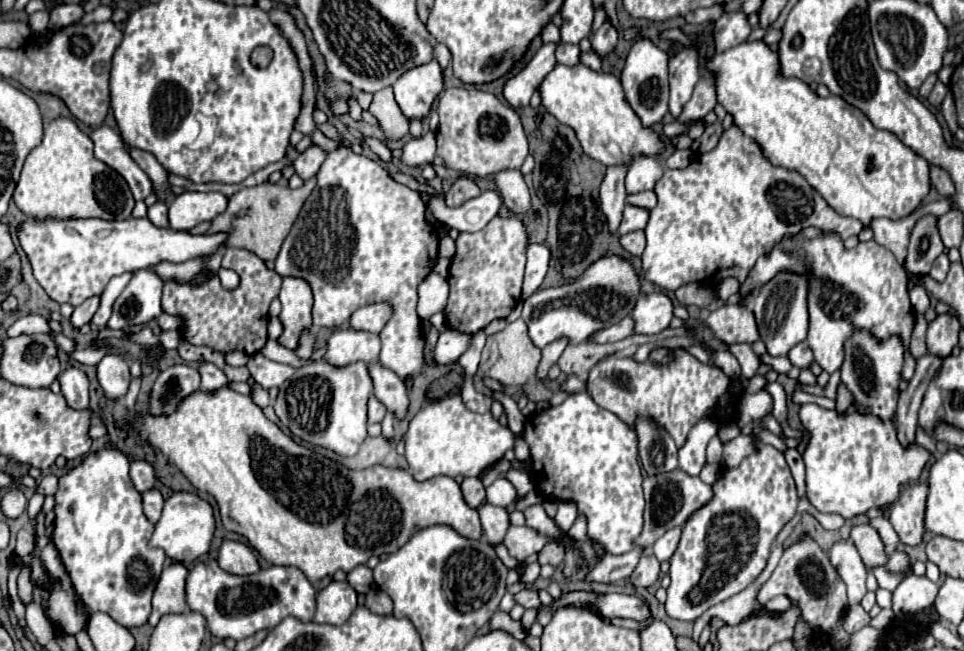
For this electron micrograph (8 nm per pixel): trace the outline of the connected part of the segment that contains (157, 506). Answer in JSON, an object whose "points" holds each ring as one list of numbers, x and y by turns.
{"points":[[157,489,143,493,143,511,151,523,159,521,159,515,163,511,163,503,165,503,165,499]]}

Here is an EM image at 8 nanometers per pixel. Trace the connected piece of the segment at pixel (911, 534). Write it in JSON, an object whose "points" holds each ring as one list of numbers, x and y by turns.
{"points":[[915,483,907,487,899,501,889,511,889,521,893,523,899,539,905,545,919,545,925,533,923,515,925,515,925,499,929,487,925,483]]}

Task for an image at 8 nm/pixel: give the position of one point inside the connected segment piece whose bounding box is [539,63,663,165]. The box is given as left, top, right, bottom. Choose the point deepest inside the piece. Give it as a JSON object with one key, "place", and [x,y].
{"place":[591,102]}

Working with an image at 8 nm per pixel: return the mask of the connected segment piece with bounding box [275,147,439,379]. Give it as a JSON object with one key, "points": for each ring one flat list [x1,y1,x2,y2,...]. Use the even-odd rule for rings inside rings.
{"points":[[351,149,331,151,317,173,317,187,305,201,293,229,289,231,283,247,275,259,275,271,279,275,303,277,313,289,313,325,317,327,339,327,363,305,375,301,389,301,395,307,393,317,379,333,381,355,379,363,393,369,401,379,421,373,423,361,423,335,421,319,417,317,417,287,431,273,437,261,439,235,433,225,425,219,427,207,423,205,417,191,397,183,387,169,375,161,355,155]]}

